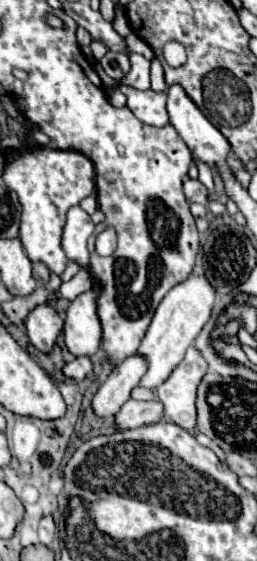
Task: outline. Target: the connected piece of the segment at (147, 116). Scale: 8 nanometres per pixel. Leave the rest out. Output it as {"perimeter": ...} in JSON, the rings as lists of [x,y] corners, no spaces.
{"perimeter":[[[116,85],[128,97],[128,109],[146,125],[164,127],[168,123],[166,115],[166,91],[129,91],[128,86]]]}

